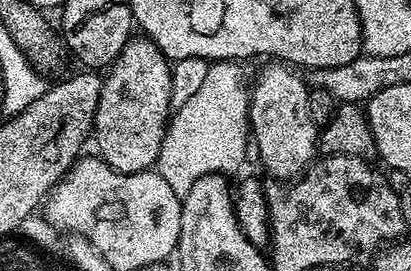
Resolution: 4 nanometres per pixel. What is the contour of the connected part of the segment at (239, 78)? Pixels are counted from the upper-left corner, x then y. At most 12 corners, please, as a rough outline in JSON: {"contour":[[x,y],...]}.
{"contour":[[242,64],[174,110],[157,172],[182,199],[249,153]]}

